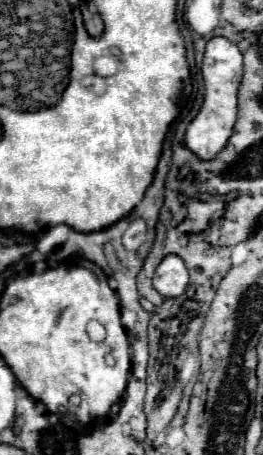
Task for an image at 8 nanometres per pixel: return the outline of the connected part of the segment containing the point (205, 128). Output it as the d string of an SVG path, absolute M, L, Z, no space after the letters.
M212 37L206 43L206 51L204 51L202 79L204 79L204 101L196 117L186 127L186 147L200 159L214 159L226 147L232 135L232 127L236 123L236 113L238 113L236 95L238 95L238 85L242 81L240 49L226 37Z

